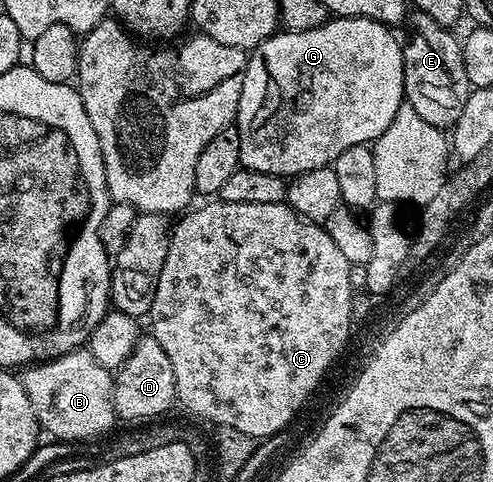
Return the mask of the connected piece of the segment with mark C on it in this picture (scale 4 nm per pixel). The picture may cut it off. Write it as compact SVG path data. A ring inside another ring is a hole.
M220 200L206 202L209 202L206 206L198 210L190 209L176 219L178 222L172 223L167 260L163 260L163 272L159 272L159 288L155 288L155 300L149 309L147 323L153 329L150 330L151 337L159 340L159 348L163 348L163 352L167 352L167 360L171 360L180 405L185 405L195 417L214 422L214 427L226 425L255 439L266 440L282 433L280 430L300 412L301 405L305 406L310 401L318 375L325 370L329 359L333 358L337 349L346 349L349 330L353 326L350 309L355 293L351 284L351 263L343 252L339 252L335 240L331 240L322 223L312 222L297 214L288 201L279 204L231 204Z

